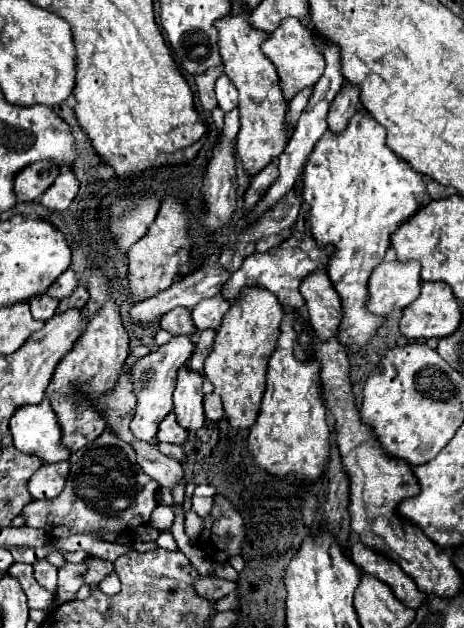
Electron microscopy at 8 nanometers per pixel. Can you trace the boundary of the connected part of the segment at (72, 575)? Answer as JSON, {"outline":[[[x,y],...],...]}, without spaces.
{"outline":[[[66,562],[64,566],[58,568],[58,592],[56,592],[56,598],[60,604],[64,602],[70,602],[76,598],[76,592],[78,588],[82,586],[82,572],[86,570],[86,566],[82,564],[70,564]]]}

